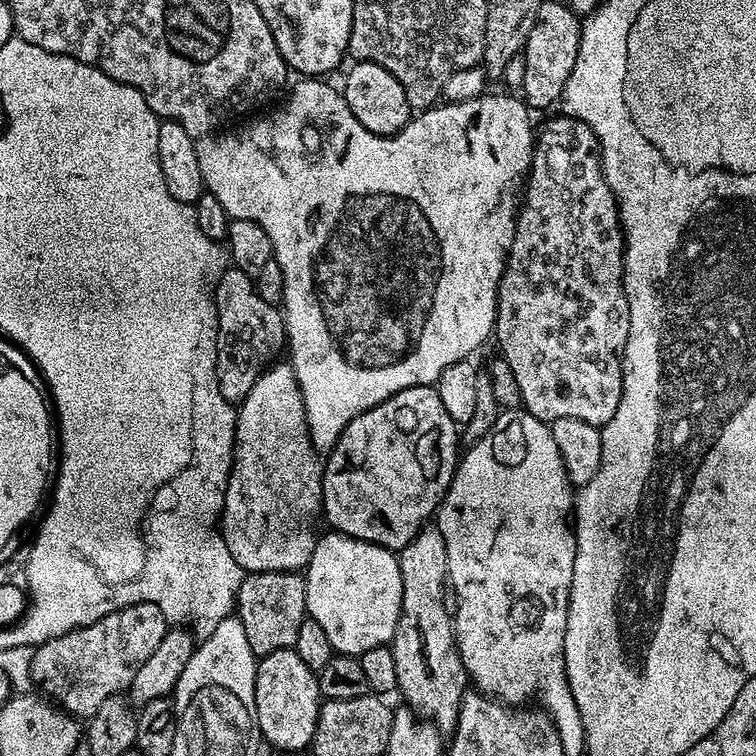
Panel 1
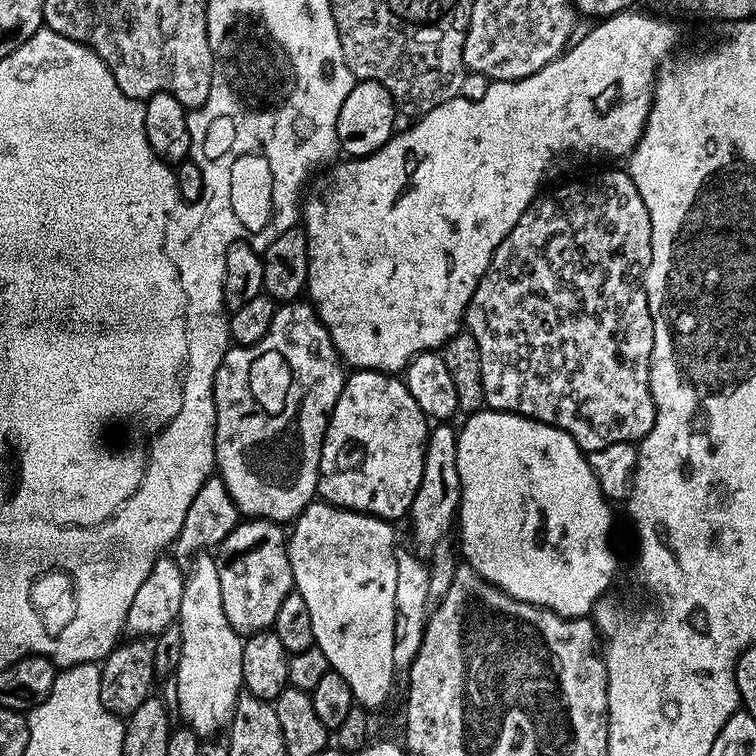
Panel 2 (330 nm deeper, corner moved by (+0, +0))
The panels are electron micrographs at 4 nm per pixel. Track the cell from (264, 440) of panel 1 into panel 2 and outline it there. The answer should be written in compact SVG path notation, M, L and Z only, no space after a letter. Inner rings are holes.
M284 302L277 307L276 317L268 333L257 344L229 347L228 353L222 358L214 376L212 397L216 407L216 468L226 490L230 490L230 498L234 498L236 509L241 517L257 520L274 520L277 522L295 521L296 517L313 503L317 495L316 483L320 477L320 451L324 445L324 435L332 417L334 406L344 389L346 368L340 355L336 352L334 342L328 333L328 327L320 320L316 309L308 302Z

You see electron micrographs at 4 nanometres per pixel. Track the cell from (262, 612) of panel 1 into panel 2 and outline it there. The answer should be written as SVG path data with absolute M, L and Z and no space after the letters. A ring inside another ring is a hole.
M241 519L230 534L226 534L223 544L215 553L218 566L218 583L222 585L222 610L226 610L226 622L242 638L247 638L271 629L274 618L278 618L278 609L282 606L286 594L294 591L292 582L292 563L288 557L286 532L274 520Z

